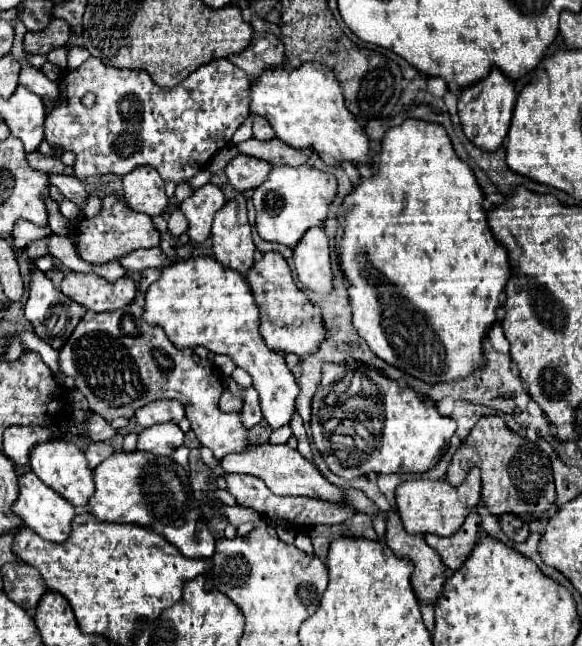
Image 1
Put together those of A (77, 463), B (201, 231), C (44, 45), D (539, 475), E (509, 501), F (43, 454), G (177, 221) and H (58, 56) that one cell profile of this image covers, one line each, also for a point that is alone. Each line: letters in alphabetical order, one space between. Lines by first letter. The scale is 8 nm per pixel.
A F
B
C
D E
G
H

